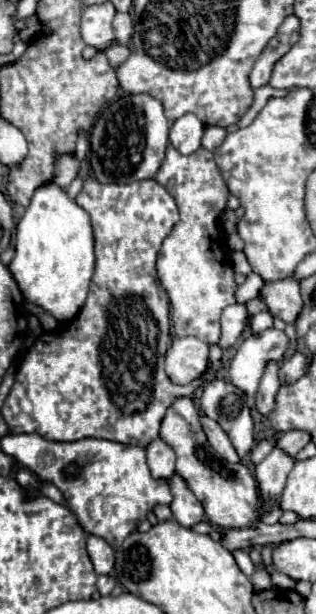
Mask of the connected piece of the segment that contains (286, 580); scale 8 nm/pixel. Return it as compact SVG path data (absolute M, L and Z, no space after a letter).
M273 571L273 573L271 573L271 581L273 581L273 585L275 585L277 589L281 589L281 591L291 591L291 589L295 589L295 581L293 581L291 577L283 575L283 573Z

